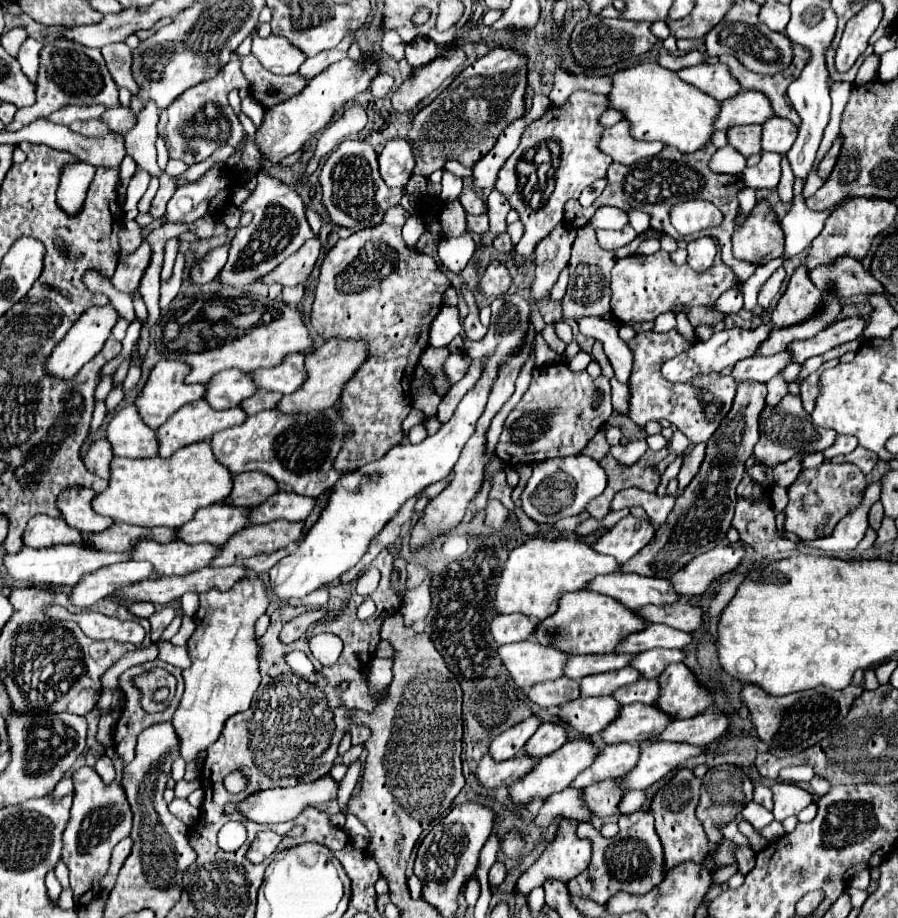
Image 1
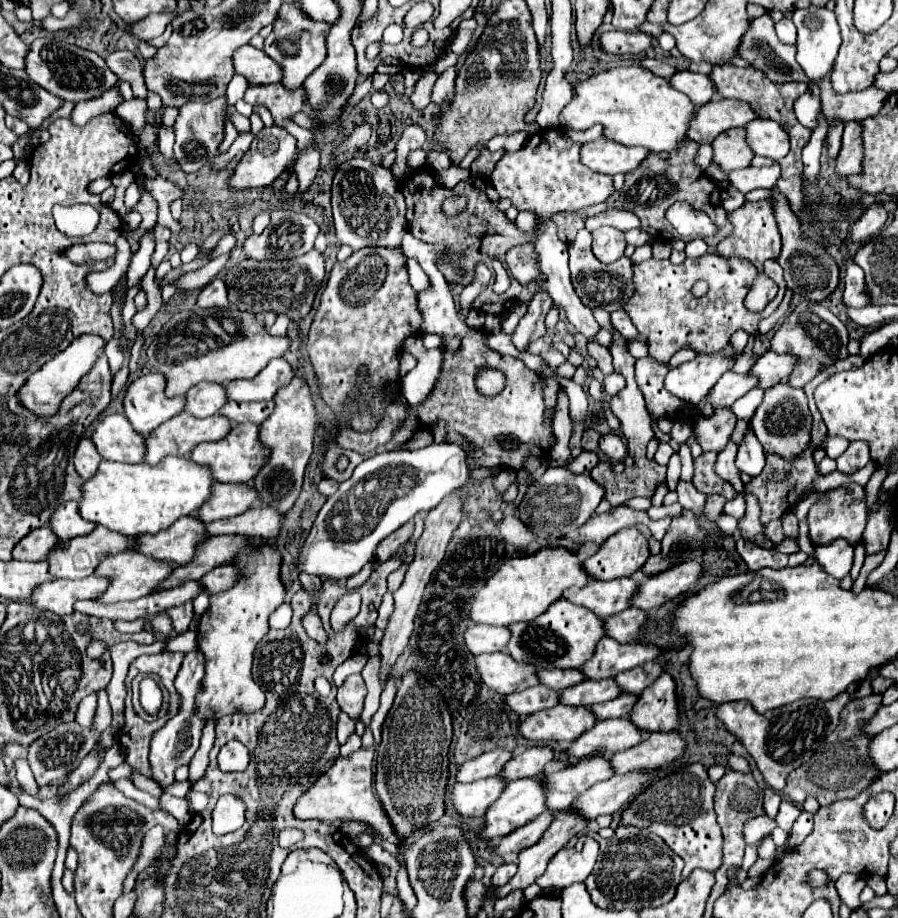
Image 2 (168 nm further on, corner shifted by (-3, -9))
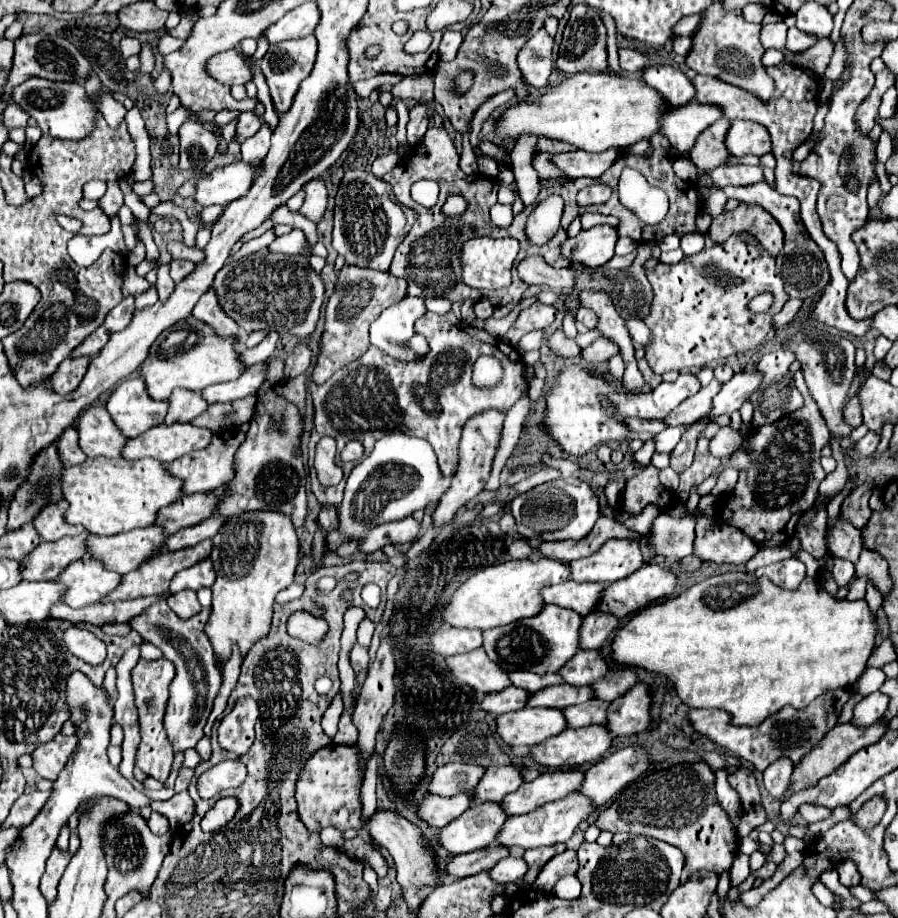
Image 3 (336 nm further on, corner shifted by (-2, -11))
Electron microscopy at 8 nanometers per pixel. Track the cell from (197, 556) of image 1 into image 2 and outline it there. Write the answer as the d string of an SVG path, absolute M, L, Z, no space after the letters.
M126 550L120 554L114 554L112 558L106 558L104 562L100 562L100 566L96 568L98 576L106 576L112 578L112 586L108 588L108 592L104 594L104 598L100 598L100 602L108 604L108 602L120 602L120 600L136 600L142 596L148 596L152 592L156 592L160 588L160 584L172 574L174 566L166 560L154 560L148 558L140 552L134 550Z

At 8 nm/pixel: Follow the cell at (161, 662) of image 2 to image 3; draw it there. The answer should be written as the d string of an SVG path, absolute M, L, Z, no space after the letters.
M159 658L153 662L139 660L137 666L133 668L135 704L139 708L139 724L141 724L141 744L139 744L135 766L139 766L147 776L153 776L161 782L167 780L173 762L173 746L163 728L163 716L169 700L169 684L173 678L175 678L175 666L167 658Z

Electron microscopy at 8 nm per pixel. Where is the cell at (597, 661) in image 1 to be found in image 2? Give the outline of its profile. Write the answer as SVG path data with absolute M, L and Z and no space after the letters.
M554 668L554 670L538 670L538 674L540 674L542 684L546 684L546 686L550 686L554 690L564 690L568 686L574 686L574 684L586 680L586 676L580 670Z

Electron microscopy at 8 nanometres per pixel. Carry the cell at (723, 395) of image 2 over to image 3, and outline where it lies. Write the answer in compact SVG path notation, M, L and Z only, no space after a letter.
M713 380L709 386L701 388L695 396L689 396L683 404L679 404L679 408L675 408L675 412L671 412L669 416L665 416L665 424L667 426L689 426L695 420L699 420L701 416L705 416L711 410L711 400L713 396L719 392L721 384L717 380Z

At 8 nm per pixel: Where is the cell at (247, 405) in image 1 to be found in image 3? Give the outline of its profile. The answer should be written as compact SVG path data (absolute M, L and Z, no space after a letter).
M247 396L243 400L235 402L225 402L225 404L209 404L203 414L199 414L195 420L191 420L193 426L207 428L213 434L219 434L221 430L237 428L243 422L249 422L253 418L253 408L255 408L257 398Z

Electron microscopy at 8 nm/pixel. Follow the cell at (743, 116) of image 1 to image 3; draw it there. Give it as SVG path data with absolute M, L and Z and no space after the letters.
M691 100L689 104L669 108L661 114L659 134L663 134L681 154L687 154L687 148L695 144L695 136L699 136L703 128L711 126L721 116L719 108L711 104L695 104L695 100Z

